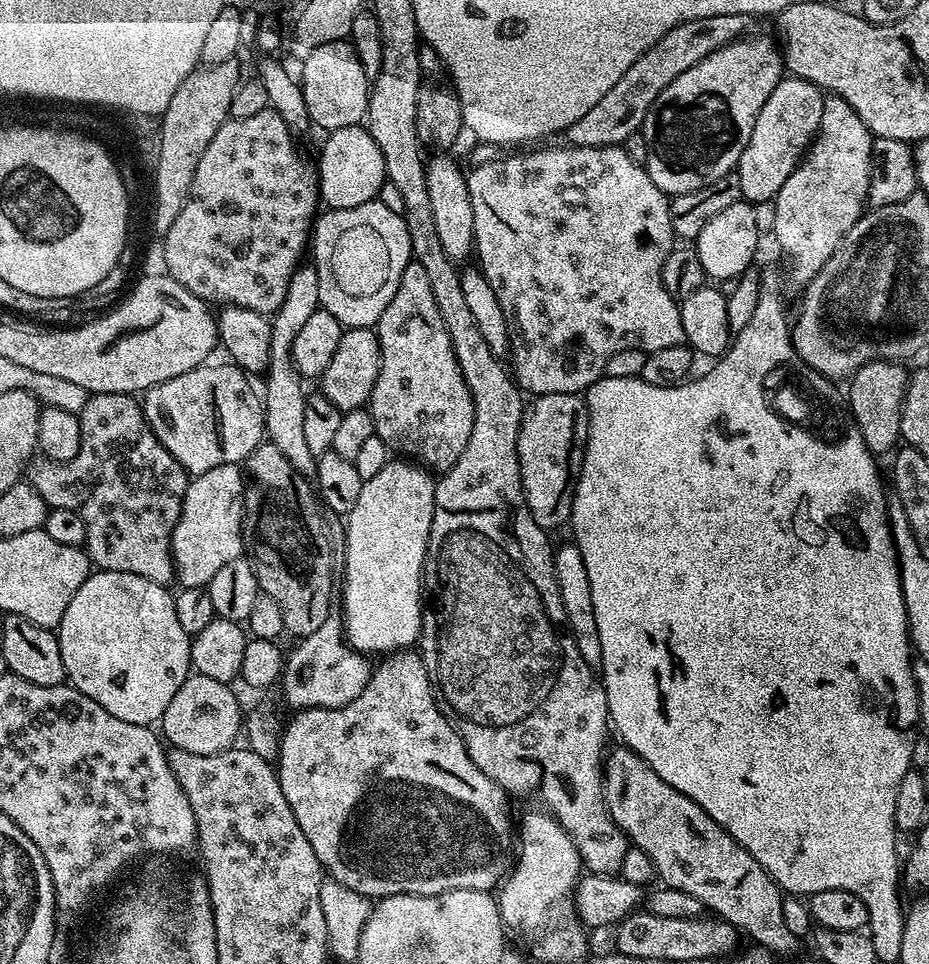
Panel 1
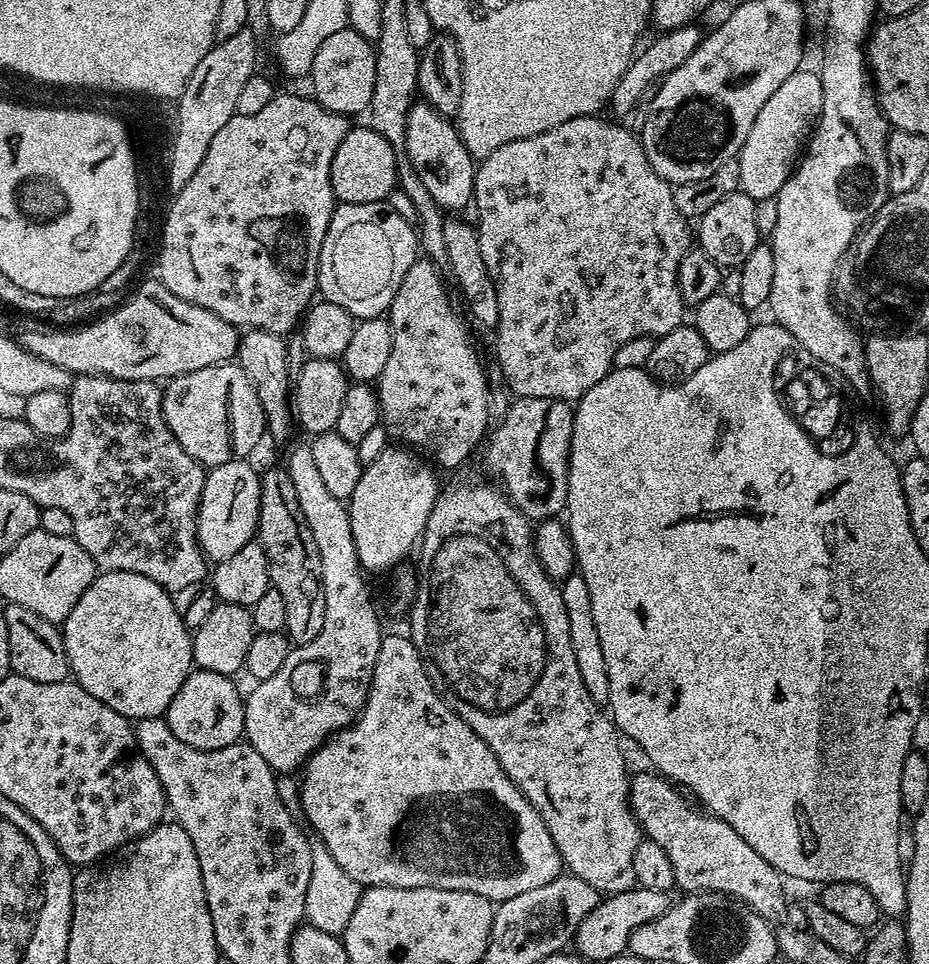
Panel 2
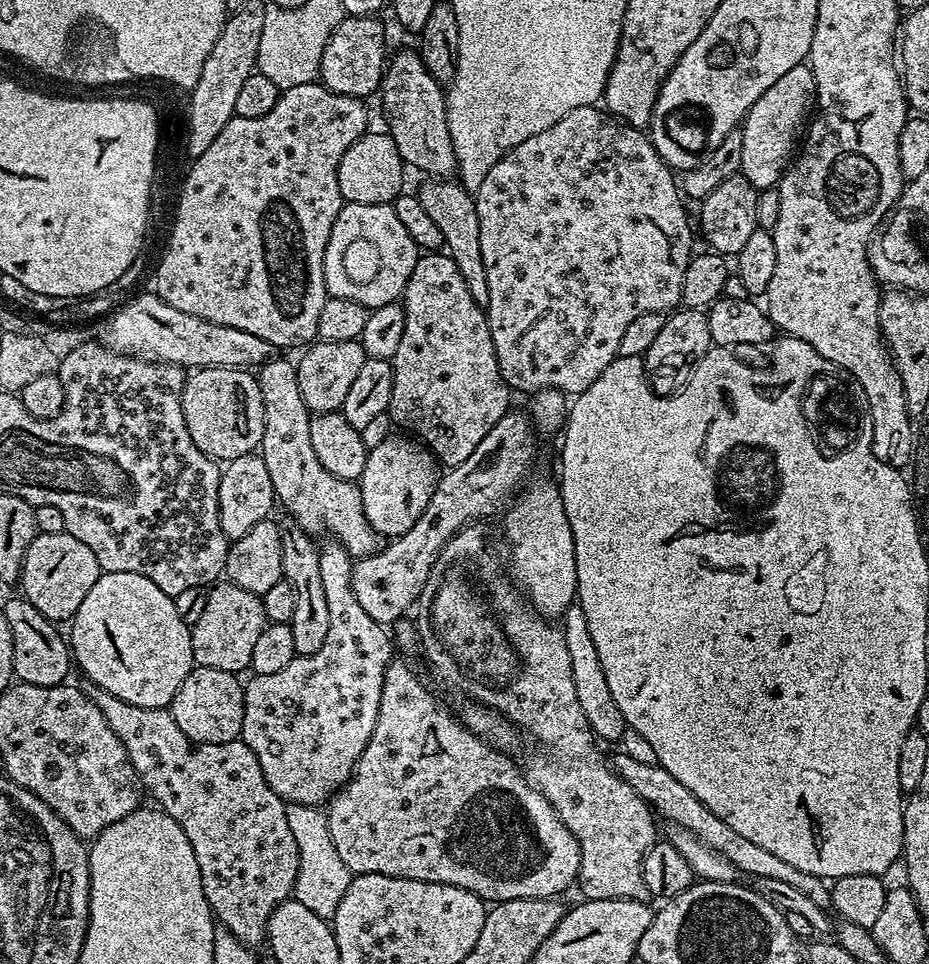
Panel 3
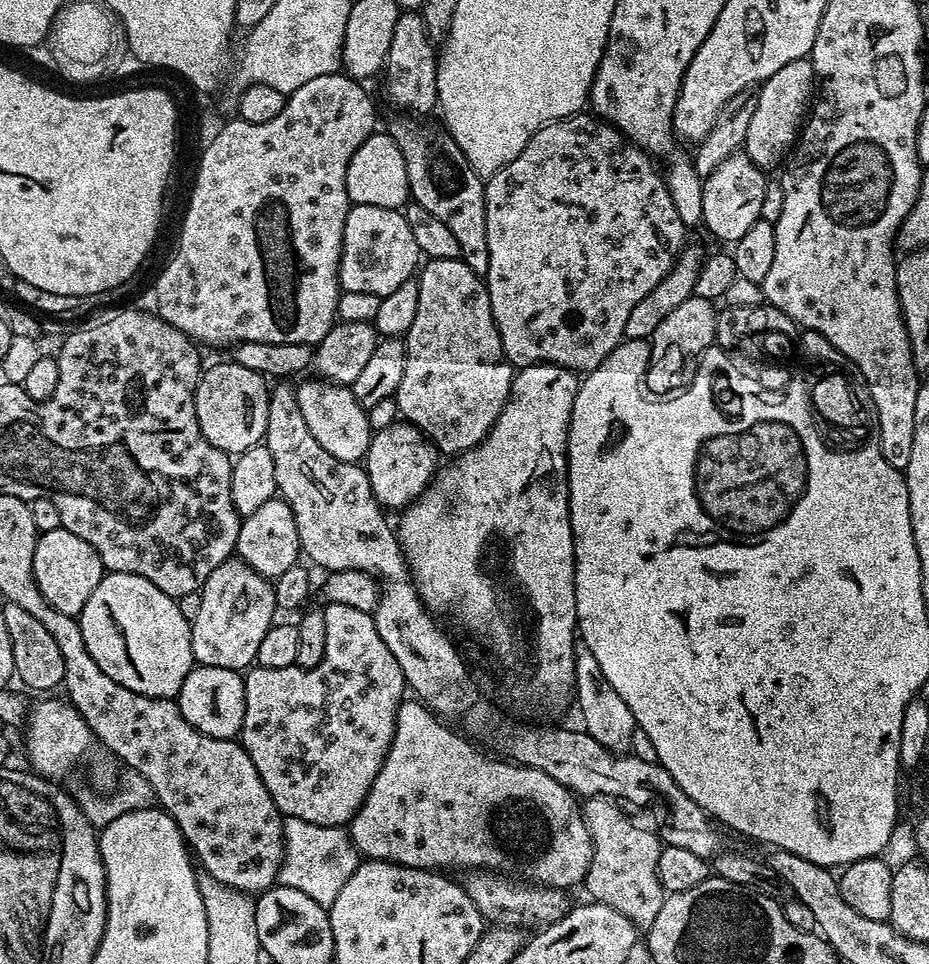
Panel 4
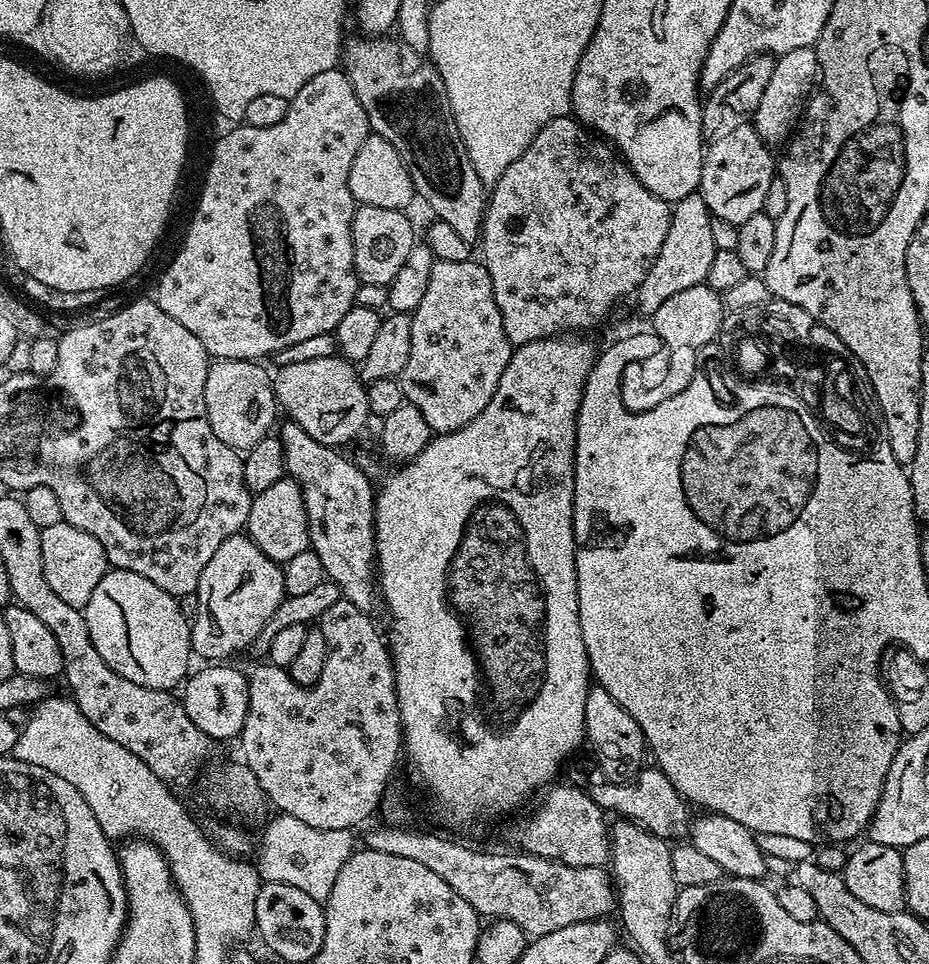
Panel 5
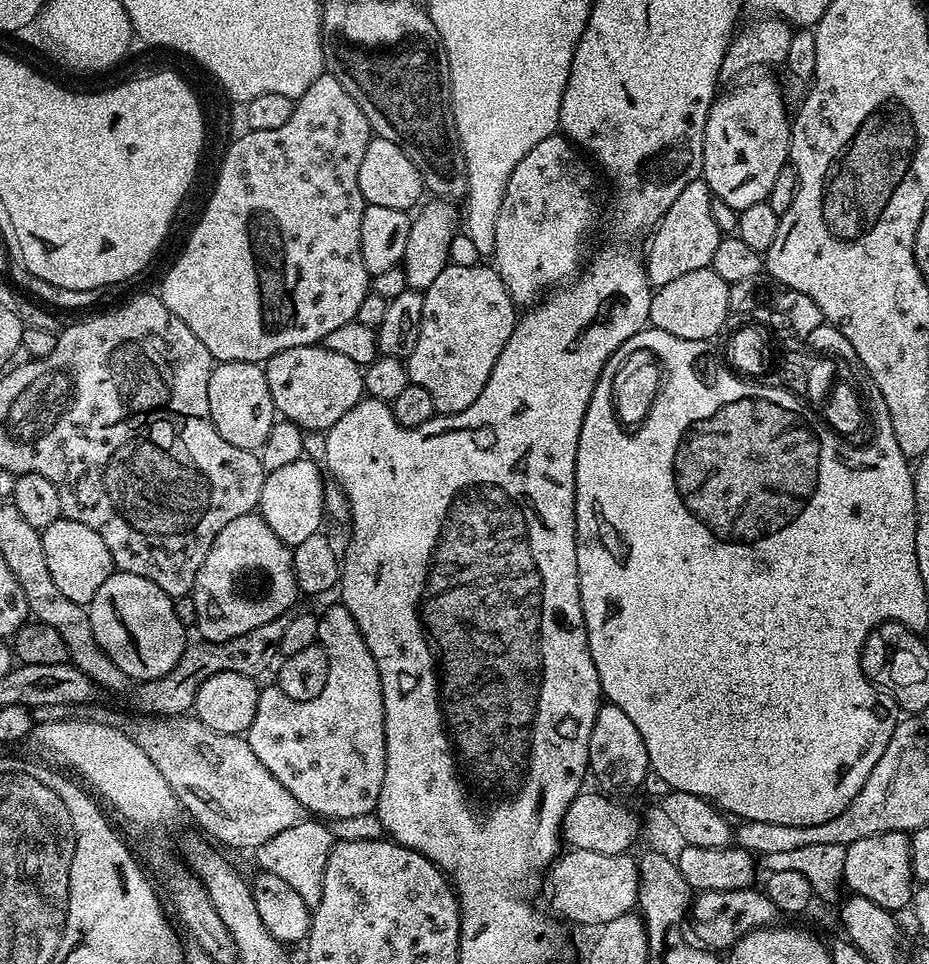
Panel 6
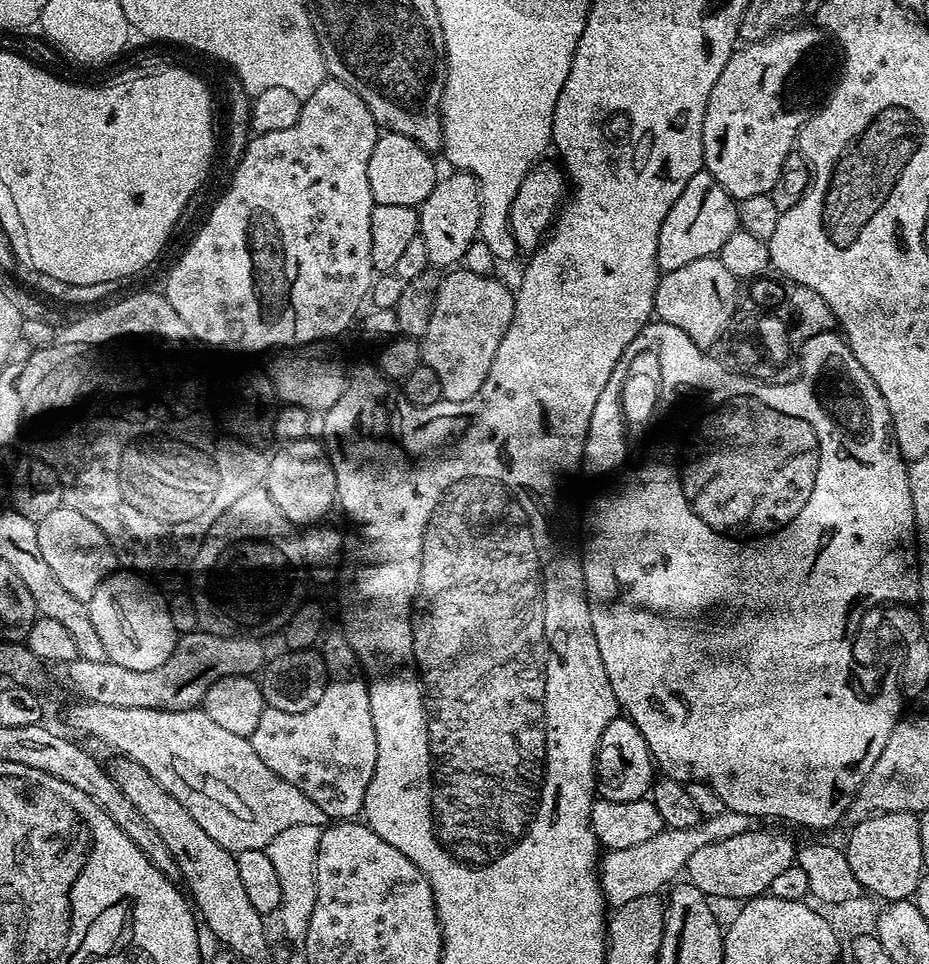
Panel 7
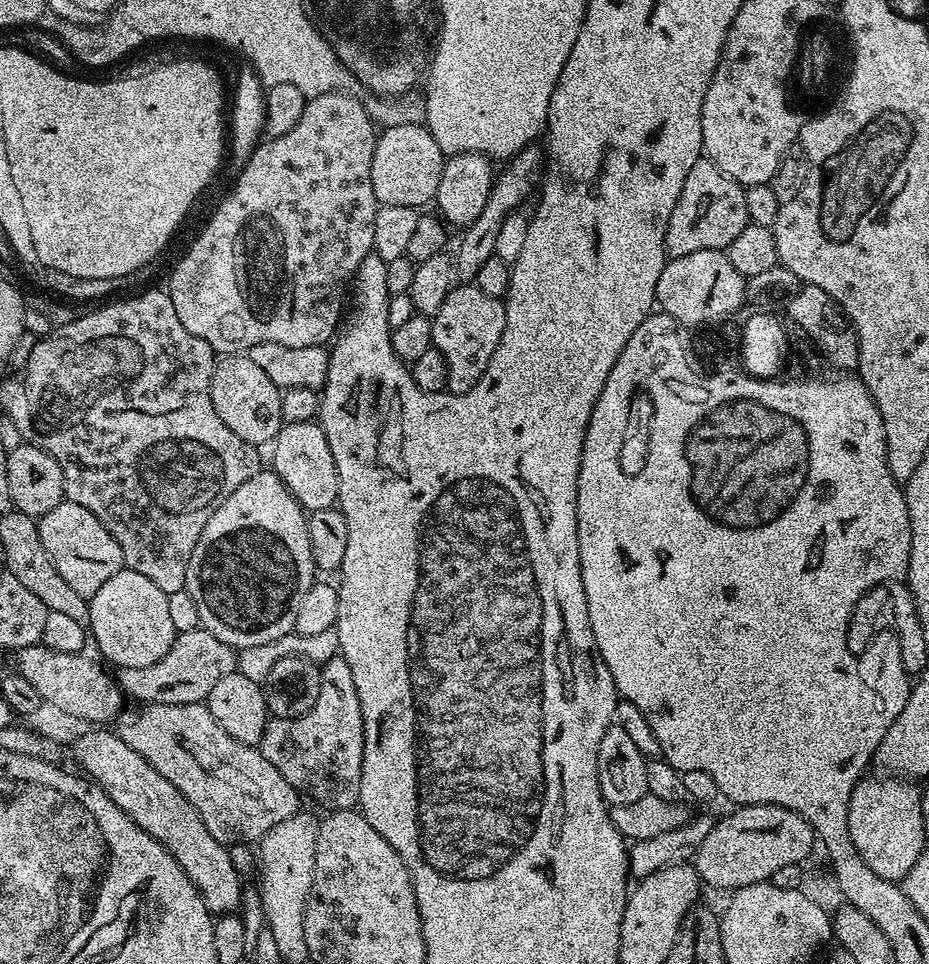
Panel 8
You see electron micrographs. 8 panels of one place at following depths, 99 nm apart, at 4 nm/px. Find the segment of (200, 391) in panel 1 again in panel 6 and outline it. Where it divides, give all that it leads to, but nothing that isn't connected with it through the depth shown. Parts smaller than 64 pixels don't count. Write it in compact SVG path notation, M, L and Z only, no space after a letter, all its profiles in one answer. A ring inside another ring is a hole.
M233 360L217 363L210 374L208 397L210 418L218 434L222 434L230 446L259 450L262 442L266 442L266 434L270 434L270 426L278 419L276 407L270 398L270 386L266 386L263 367Z

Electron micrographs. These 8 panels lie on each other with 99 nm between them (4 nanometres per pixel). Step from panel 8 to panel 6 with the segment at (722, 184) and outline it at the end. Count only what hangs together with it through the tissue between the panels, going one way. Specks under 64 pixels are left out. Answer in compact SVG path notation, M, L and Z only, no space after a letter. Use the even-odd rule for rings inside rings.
M701 178L690 182L690 186L686 186L686 190L678 194L678 199L671 204L670 210L666 210L666 214L651 233L653 236L648 244L648 256L646 252L644 269L653 289L666 286L666 282L674 282L674 278L682 278L682 274L690 274L690 270L702 270L711 265L714 250L718 250L718 242L722 239L722 231L720 232L720 224L716 221L716 212L712 209L712 204L714 205L712 191L708 189L707 182Z

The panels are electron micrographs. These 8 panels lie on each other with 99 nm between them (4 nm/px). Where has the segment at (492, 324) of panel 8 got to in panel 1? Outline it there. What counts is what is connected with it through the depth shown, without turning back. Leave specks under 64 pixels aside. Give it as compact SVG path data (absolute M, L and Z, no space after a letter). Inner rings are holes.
M409 262L406 270L402 270L398 290L394 290L390 306L382 310L374 331L380 343L380 369L370 401L375 435L380 436L393 453L415 458L429 469L452 468L454 462L458 462L462 450L466 450L466 442L470 439L470 426L474 426L474 402L462 378L462 370L458 370L452 339L450 334L446 334L442 314L438 314L438 306L434 303L434 294L430 291L430 282L422 266Z

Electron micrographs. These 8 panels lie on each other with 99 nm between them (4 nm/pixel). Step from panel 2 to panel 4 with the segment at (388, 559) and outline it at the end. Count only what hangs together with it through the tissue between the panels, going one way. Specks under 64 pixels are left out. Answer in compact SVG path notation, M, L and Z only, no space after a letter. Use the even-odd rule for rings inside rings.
M395 422L384 429L373 431L362 467L368 474L370 490L381 508L403 510L432 483L438 471L436 459L438 453L424 433L410 423Z

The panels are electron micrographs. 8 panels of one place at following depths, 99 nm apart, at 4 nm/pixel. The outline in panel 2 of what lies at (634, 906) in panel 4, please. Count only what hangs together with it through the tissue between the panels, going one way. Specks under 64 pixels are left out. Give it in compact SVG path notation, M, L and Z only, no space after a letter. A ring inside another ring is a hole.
M472 480L469 484L452 484L448 489L441 491L436 498L436 505L432 507L430 518L424 527L424 535L420 538L418 545L418 553L420 552L420 568L418 567L418 583L416 586L416 596L410 605L410 613L408 624L410 635L414 646L418 650L418 654L424 659L424 669L428 671L428 676L432 680L433 686L440 693L441 698L454 710L454 714L458 714L458 718L462 718L462 722L466 722L466 726L470 726L470 730L474 730L474 734L478 734L478 738L482 738L482 742L486 742L486 746L490 746L490 750L494 750L494 758L498 758L498 762L502 766L502 770L510 778L510 782L514 782L514 786L518 786L518 790L522 790L522 794L534 806L534 810L538 810L538 814L542 818L542 822L546 822L546 830L550 830L550 838L554 838L554 846L558 846L560 858L563 867L567 869L571 875L582 878L582 882L590 882L590 886L594 886L594 890L598 890L602 894L611 894L614 892L625 892L631 888L637 887L634 878L634 850L638 850L642 839L642 829L640 823L636 820L636 815L632 813L632 801L628 795L628 786L630 783L630 771L624 765L624 752L620 749L621 733L615 724L612 723L609 713L605 711L601 705L594 702L594 698L590 698L590 693L586 690L586 685L582 683L582 674L578 670L578 661L574 658L574 646L570 646L570 622L566 619L566 605L562 602L562 594L558 587L557 581L548 577L546 570L542 566L542 562L536 553L536 541L534 539L534 528L528 517L513 506L511 500L504 495L503 491L495 483L479 484L478 481Z

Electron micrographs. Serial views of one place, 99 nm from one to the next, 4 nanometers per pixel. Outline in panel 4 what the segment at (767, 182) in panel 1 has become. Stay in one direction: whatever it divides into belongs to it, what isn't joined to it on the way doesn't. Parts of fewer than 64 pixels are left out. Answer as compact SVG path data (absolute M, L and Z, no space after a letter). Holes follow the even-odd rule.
M805 58L794 62L786 62L786 66L782 66L782 70L778 70L778 74L770 74L770 78L759 85L757 92L760 93L755 93L754 96L756 101L754 114L750 118L749 128L746 129L746 138L742 149L744 155L750 157L759 168L771 170L775 164L780 166L785 163L786 157L793 151L802 131L802 125L809 115L810 105L814 100L814 85L816 83L816 71L812 69L812 61Z

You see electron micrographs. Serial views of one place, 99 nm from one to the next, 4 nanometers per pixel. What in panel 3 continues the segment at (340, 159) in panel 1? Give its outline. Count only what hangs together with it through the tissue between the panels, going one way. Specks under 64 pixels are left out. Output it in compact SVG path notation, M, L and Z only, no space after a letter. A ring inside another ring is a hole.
M369 130L356 139L346 154L342 154L342 162L338 166L338 190L344 201L350 204L392 204L401 195L404 172L406 165L398 154L394 138L384 130Z

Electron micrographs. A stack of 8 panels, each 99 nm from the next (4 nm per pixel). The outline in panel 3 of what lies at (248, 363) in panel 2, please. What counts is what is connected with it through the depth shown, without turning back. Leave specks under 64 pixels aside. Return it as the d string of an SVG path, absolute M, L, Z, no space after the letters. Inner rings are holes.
M273 358L259 365L258 379L260 393L262 394L262 406L264 407L264 433L258 449L259 455L266 462L266 470L270 470L270 482L276 491L276 500L284 503L284 508L293 516L295 527L301 528L313 538L321 538L329 532L331 539L346 549L353 558L361 556L373 556L382 547L380 533L370 526L370 522L364 513L362 506L362 490L355 480L343 480L326 470L322 462L318 460L318 454L314 454L314 446L310 442L310 422L312 416L309 413L306 402L302 398L302 390L298 390L298 374L296 364L293 361Z

